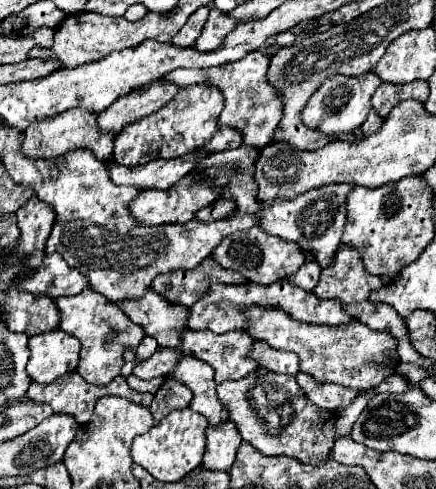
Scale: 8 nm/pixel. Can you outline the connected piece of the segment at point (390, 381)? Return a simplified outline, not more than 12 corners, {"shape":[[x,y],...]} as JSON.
{"shape":[[390,375],[380,385],[378,393],[402,393],[408,389],[404,377]]}

